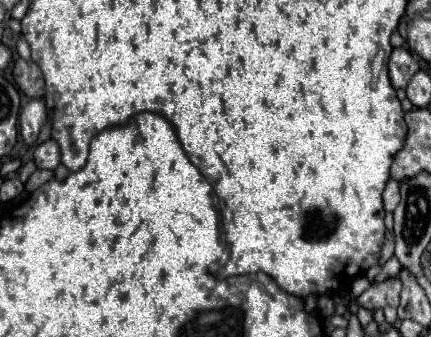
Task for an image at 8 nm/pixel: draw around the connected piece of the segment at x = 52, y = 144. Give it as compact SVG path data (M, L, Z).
M46 140L42 144L36 146L34 150L34 162L38 168L44 168L44 170L54 170L58 164L60 164L60 150L58 150L58 144L56 140Z

